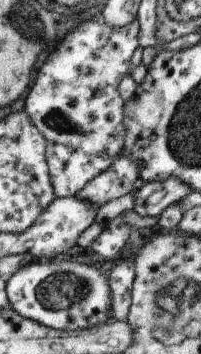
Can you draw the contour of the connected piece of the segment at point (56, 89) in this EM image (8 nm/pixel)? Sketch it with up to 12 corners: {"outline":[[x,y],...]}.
{"outline":[[137,20],[66,32],[24,99],[55,198],[123,150]]}

